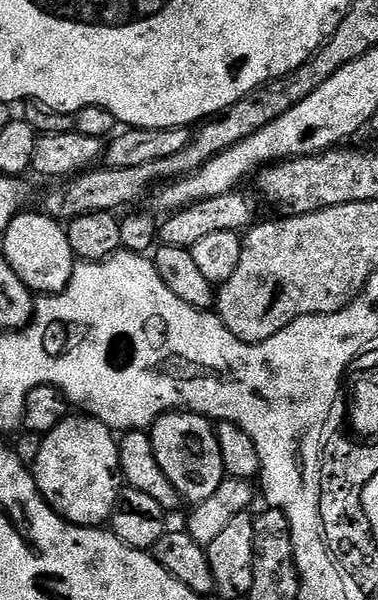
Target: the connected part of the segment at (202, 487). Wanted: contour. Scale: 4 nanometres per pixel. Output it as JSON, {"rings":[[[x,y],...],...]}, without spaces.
{"rings":[[[186,410],[166,412],[151,425],[149,435],[153,442],[153,454],[157,454],[157,462],[161,462],[161,470],[165,470],[169,482],[173,482],[186,503],[188,500],[188,505],[205,502],[205,498],[210,498],[217,491],[217,486],[221,486],[225,473],[219,434],[216,425],[206,416]]]}

